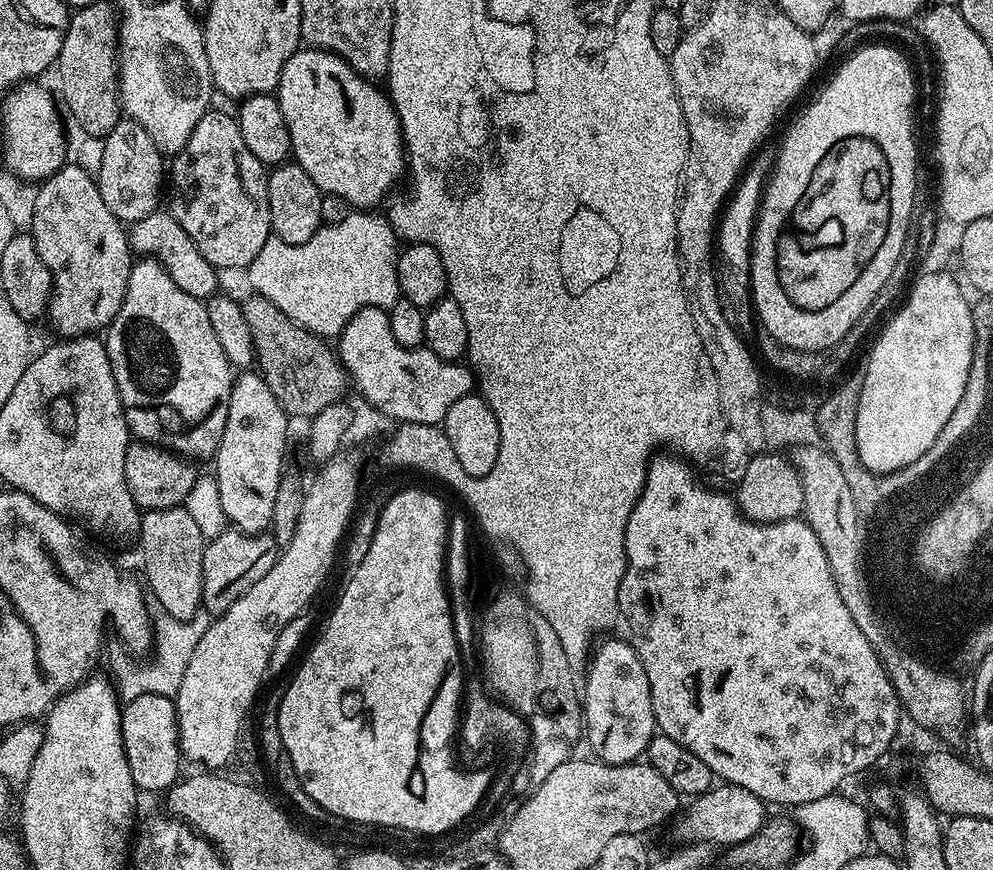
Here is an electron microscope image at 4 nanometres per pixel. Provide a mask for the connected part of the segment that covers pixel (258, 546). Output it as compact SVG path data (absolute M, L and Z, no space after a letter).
M231 526L207 541L202 554L203 611L212 618L221 616L235 600L246 594L246 590L250 590L250 586L254 586L254 582L258 582L258 578L262 578L262 574L266 574L266 570L275 566L277 555L278 545L271 535L240 532Z

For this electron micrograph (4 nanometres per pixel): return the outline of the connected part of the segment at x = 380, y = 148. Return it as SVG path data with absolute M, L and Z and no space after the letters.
M311 46L301 47L286 62L286 66L282 66L282 78L278 89L278 99L280 101L280 109L282 110L282 118L286 118L286 126L290 130L290 142L292 143L292 156L295 163L302 166L302 170L306 170L306 174L310 174L310 178L314 178L314 182L319 186L321 192L329 196L337 196L342 198L348 205L356 210L372 210L377 206L383 205L386 197L393 191L392 187L396 183L401 183L402 177L406 172L406 157L404 154L404 139L402 138L402 130L400 129L400 119L396 113L396 108L391 99L383 91L380 92L373 81L367 80L366 77L360 76L351 68L340 56L336 56L332 52L327 52L321 48Z

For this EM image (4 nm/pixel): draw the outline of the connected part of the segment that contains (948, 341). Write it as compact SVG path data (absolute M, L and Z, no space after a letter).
M947 270L929 276L921 275L920 281L911 285L912 293L909 294L908 301L881 330L880 337L868 356L868 365L863 365L857 450L860 464L867 472L891 474L922 458L934 446L935 439L946 426L966 390L972 351L975 348L973 305L969 297L964 297L965 289L961 281L956 281L952 274Z

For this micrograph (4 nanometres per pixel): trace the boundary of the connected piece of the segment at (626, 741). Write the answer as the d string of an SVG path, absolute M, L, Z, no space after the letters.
M608 640L597 647L587 661L588 677L582 680L584 705L583 731L593 748L595 759L606 764L631 764L648 751L648 744L657 735L654 706L650 702L650 682L646 670L631 643Z

